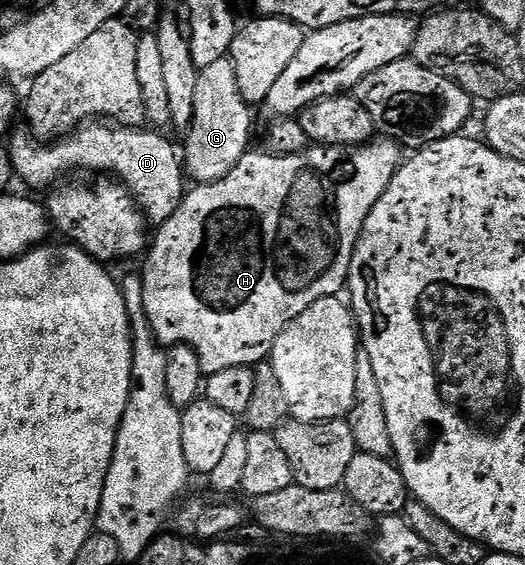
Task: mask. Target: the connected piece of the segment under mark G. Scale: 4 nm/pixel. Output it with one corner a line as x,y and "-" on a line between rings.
229,58
212,59
198,72
194,94
194,121
188,128
190,136
184,147
184,171
199,184
223,179
247,154
250,143
251,104
242,97
237,73

